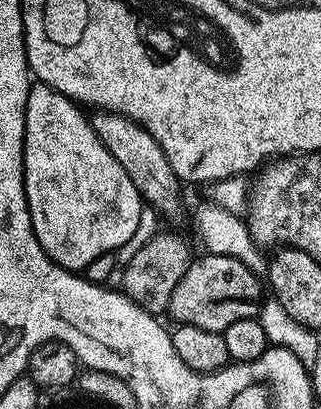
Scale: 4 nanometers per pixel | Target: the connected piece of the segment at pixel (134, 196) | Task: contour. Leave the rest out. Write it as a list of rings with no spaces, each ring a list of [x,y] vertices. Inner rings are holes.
[[[35,82],[28,93],[26,136],[22,150],[22,168],[26,170],[26,200],[32,225],[44,253],[65,271],[85,272],[96,257],[117,251],[136,232],[144,206],[142,194],[124,173],[124,165],[104,149],[92,129],[87,112],[64,93],[46,83]]]

